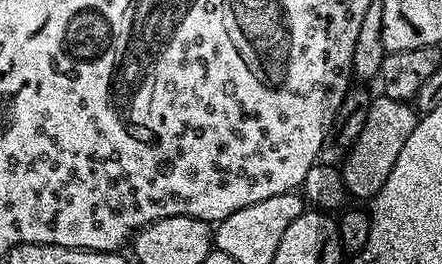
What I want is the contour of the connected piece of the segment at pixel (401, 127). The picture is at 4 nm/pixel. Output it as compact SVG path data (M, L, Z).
M383 94L377 95L371 101L365 124L347 149L348 157L342 163L344 191L349 197L357 196L360 200L371 201L378 194L378 190L386 186L386 178L390 178L390 170L394 170L394 162L398 162L402 146L406 146L406 138L414 134L417 119L417 109L411 103Z

